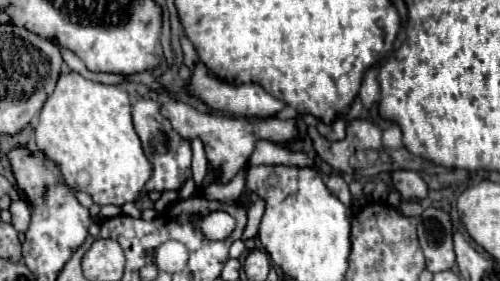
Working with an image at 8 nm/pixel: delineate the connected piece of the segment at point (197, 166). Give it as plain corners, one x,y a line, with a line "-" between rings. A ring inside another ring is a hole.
200,139
192,141
192,153
194,153
194,159
192,159
192,179
196,183
196,189
202,189
202,179
208,173
208,161
206,161
204,147
202,147

